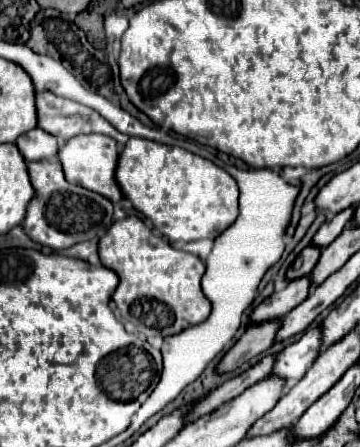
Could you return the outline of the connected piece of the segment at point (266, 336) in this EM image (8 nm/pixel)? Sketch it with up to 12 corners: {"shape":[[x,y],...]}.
{"shape":[[277,321],[247,327],[219,361],[231,373],[273,345]]}

